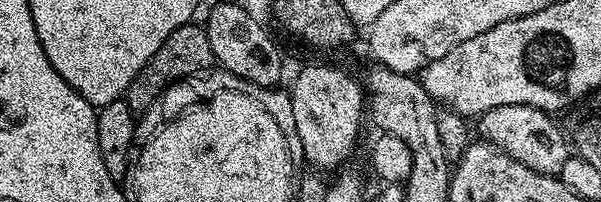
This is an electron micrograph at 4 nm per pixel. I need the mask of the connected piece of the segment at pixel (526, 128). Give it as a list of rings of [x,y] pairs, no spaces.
[[[517,104],[516,106],[496,106],[492,110],[477,117],[478,132],[483,141],[494,145],[505,156],[511,156],[516,162],[528,166],[532,171],[539,172],[541,176],[561,177],[564,162],[572,154],[572,144],[566,141],[564,133],[558,129],[553,115],[541,112],[530,104]]]

